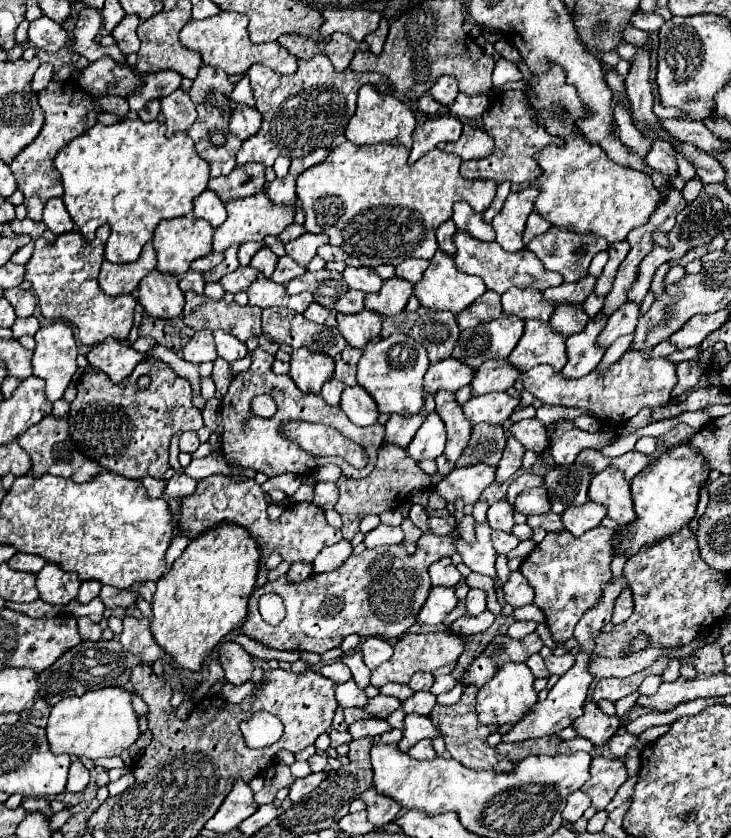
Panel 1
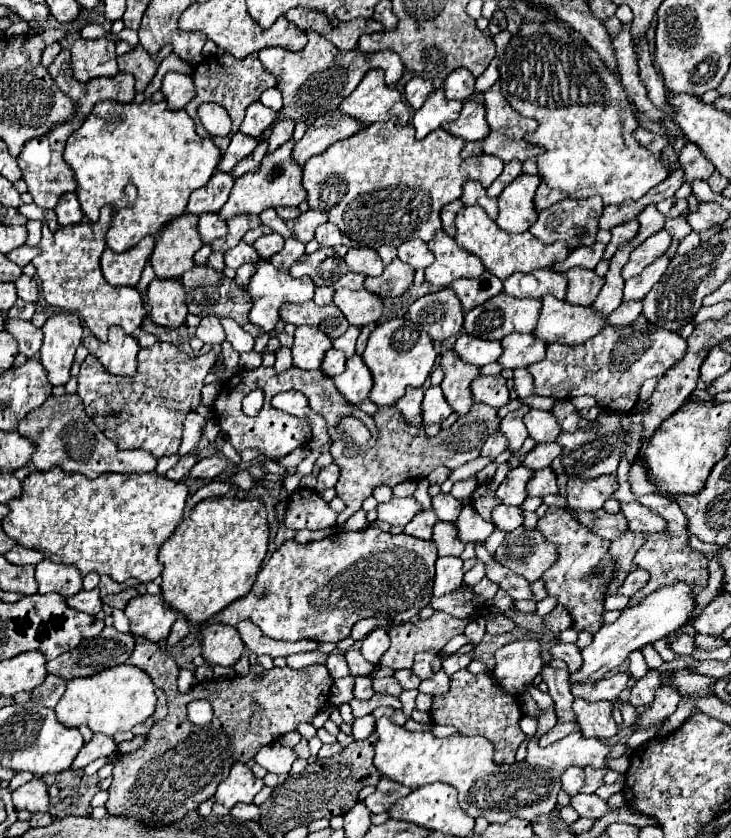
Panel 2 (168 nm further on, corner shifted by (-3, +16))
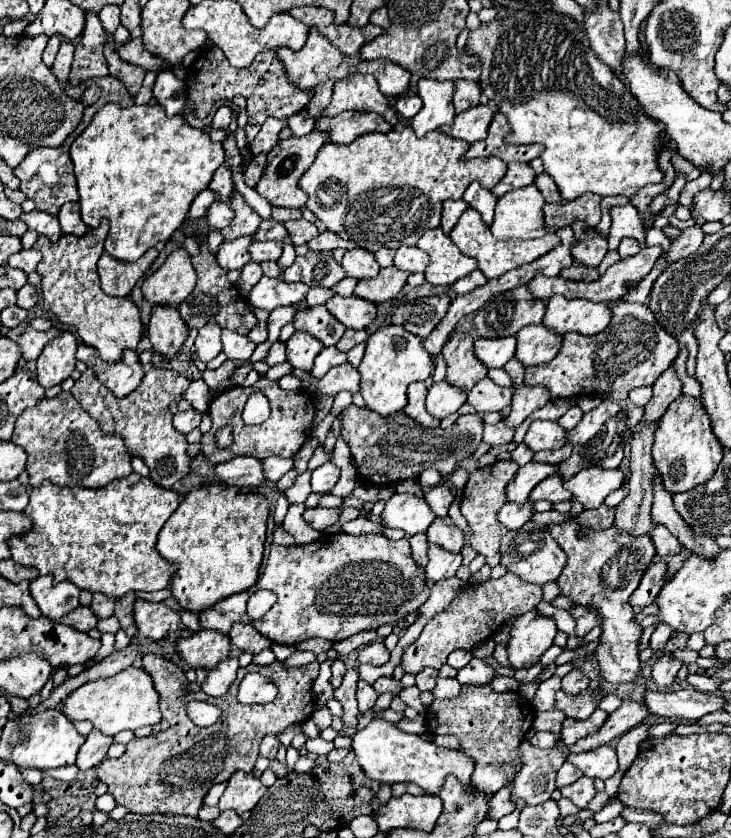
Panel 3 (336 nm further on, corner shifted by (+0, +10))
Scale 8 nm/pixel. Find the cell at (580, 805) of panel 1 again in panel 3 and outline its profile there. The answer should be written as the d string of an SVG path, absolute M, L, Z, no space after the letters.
M565 760L563 766L557 772L557 788L563 788L563 786L569 786L569 784L577 782L581 776L583 776L583 772L579 768L575 768L571 762Z

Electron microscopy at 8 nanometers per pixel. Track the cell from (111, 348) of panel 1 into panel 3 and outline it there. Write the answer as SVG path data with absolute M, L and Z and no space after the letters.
M125 350L119 362L103 362L97 358L89 366L95 372L97 380L105 384L107 390L111 390L117 398L131 394L145 374L139 356L133 350Z

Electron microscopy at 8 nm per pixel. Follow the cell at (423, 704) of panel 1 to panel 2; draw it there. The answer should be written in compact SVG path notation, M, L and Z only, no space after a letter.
M440 670L440 672L436 672L432 678L422 680L422 682L420 682L420 686L418 686L418 690L420 690L420 692L430 694L430 696L444 694L448 688L450 688L450 678L448 678L442 670Z

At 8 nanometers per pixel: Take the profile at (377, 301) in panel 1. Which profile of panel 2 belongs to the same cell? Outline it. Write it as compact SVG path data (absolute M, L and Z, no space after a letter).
M396 258L384 268L380 276L366 278L364 286L366 290L374 292L380 298L396 298L396 296L402 296L410 288L412 278L414 278L414 268L410 268L408 264Z

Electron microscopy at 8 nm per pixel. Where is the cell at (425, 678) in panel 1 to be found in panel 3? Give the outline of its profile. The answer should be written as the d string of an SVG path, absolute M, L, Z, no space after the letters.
M423 668L419 674L417 674L417 688L421 692L429 692L435 688L435 682L437 682L437 670L431 670L431 668Z

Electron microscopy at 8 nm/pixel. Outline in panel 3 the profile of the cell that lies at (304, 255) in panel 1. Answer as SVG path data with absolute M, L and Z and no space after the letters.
M303 218L301 220L289 220L289 222L285 222L285 228L287 228L289 238L291 238L291 242L295 246L307 244L311 238L315 238L319 234L317 226L307 222L307 220L303 220Z

